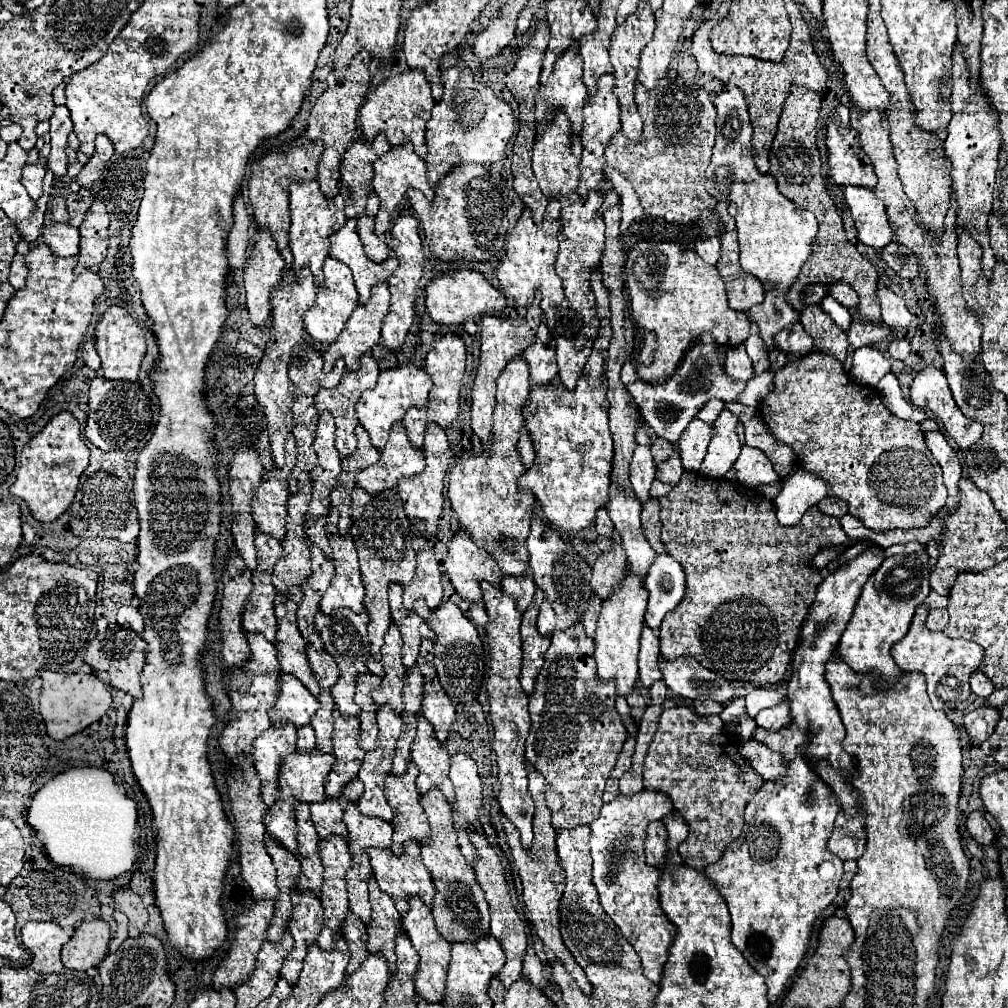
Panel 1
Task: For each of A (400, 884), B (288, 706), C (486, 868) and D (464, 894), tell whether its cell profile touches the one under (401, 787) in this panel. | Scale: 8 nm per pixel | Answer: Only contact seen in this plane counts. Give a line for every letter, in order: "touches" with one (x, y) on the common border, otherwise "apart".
A: touches (404, 846)
B: apart
C: apart
D: touches (425, 817)

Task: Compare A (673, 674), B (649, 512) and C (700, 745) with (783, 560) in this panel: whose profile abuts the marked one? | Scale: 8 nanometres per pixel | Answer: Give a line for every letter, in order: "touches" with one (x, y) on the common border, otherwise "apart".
A: touches (701, 665)
B: touches (660, 527)
C: apart

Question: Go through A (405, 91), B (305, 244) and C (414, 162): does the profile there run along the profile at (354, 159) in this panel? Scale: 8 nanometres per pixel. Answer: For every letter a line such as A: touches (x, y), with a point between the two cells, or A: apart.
A: touches (376, 135)
B: touches (345, 198)
C: touches (372, 167)

